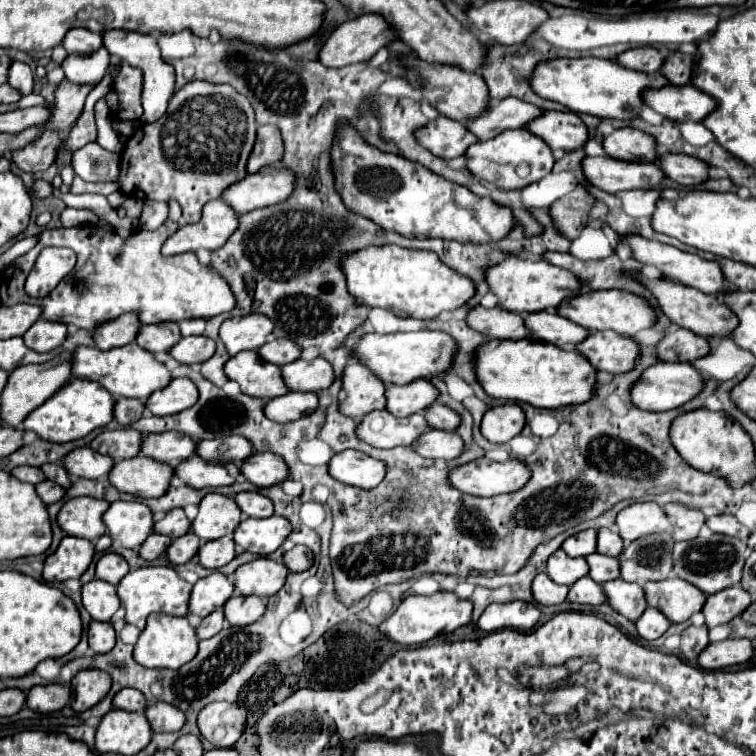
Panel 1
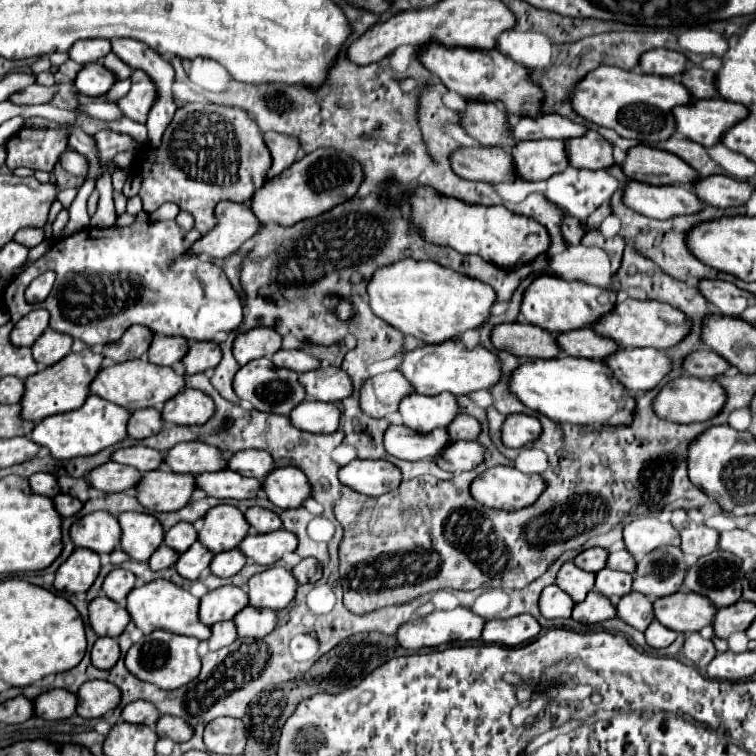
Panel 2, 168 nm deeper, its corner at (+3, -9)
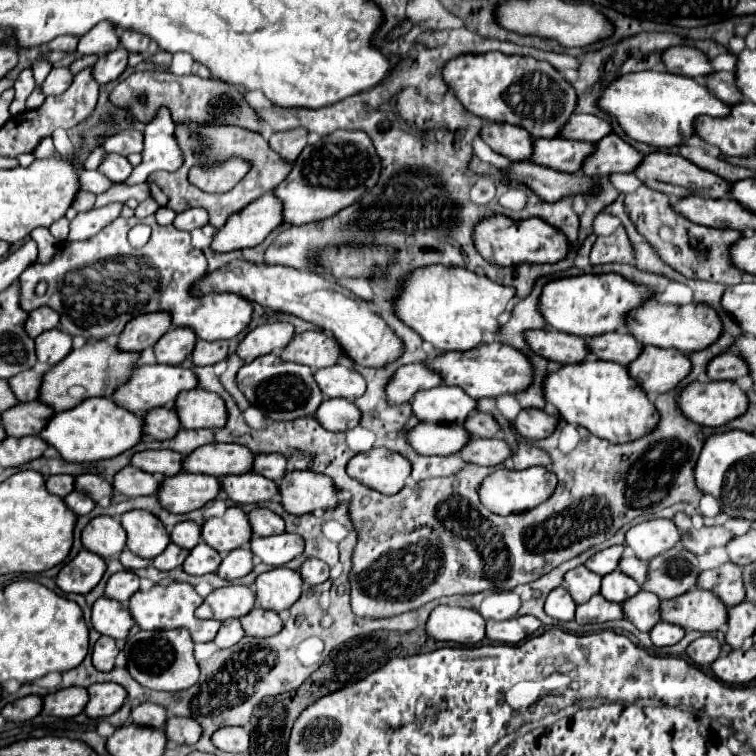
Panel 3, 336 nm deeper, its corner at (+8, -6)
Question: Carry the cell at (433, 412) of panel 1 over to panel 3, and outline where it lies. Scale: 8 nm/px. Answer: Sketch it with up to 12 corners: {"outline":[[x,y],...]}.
{"outline":[[472,412],[462,426],[472,438],[496,438],[490,414]]}

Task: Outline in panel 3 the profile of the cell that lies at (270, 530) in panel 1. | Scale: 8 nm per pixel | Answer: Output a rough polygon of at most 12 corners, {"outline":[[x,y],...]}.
{"outline":[[298,534],[252,538],[250,550],[270,566],[284,566],[304,550]]}

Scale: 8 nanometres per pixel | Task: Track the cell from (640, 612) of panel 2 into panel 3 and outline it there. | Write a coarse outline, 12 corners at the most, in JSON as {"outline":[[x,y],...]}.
{"outline":[[640,590],[622,602],[624,616],[640,630],[660,620],[660,598]]}

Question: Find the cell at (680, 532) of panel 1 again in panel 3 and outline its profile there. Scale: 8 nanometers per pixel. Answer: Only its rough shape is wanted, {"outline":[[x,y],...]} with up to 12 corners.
{"outline":[[684,512],[674,516],[684,548],[696,556],[726,546],[724,526],[694,528]]}

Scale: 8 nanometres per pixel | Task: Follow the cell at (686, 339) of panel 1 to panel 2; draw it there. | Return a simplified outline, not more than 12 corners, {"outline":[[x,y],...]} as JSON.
{"outline":[[715,351],[691,353],[685,373],[721,377],[731,365]]}

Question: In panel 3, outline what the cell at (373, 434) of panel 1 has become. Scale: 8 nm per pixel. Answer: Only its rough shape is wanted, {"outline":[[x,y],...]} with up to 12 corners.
{"outline":[[418,424],[404,434],[422,456],[456,454],[462,424]]}

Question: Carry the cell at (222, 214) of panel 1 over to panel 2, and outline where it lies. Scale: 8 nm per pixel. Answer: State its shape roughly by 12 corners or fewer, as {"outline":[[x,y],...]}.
{"outline":[[221,201],[191,247],[225,259],[261,227],[249,203]]}

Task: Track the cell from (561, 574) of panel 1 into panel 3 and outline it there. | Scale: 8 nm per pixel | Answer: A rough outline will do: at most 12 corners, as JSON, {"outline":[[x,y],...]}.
{"outline":[[586,566],[568,570],[564,586],[576,604],[590,600],[600,576]]}

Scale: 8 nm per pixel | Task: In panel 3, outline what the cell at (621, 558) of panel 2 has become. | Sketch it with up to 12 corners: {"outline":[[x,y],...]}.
{"outline":[[622,556],[618,570],[638,584],[646,580],[646,562]]}

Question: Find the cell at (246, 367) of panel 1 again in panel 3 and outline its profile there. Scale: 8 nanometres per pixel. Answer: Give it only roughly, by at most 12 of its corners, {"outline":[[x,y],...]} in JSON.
{"outline":[[266,354],[236,382],[270,420],[312,416],[312,370]]}

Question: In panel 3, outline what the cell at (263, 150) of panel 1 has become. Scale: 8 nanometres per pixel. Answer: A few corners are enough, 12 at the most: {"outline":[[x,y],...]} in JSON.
{"outline":[[306,130],[274,132],[270,148],[294,162],[306,146]]}

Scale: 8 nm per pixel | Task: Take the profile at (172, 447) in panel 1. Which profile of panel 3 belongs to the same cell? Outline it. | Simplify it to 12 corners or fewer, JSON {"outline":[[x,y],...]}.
{"outline":[[204,444],[184,456],[186,472],[244,474],[254,454],[240,444]]}

